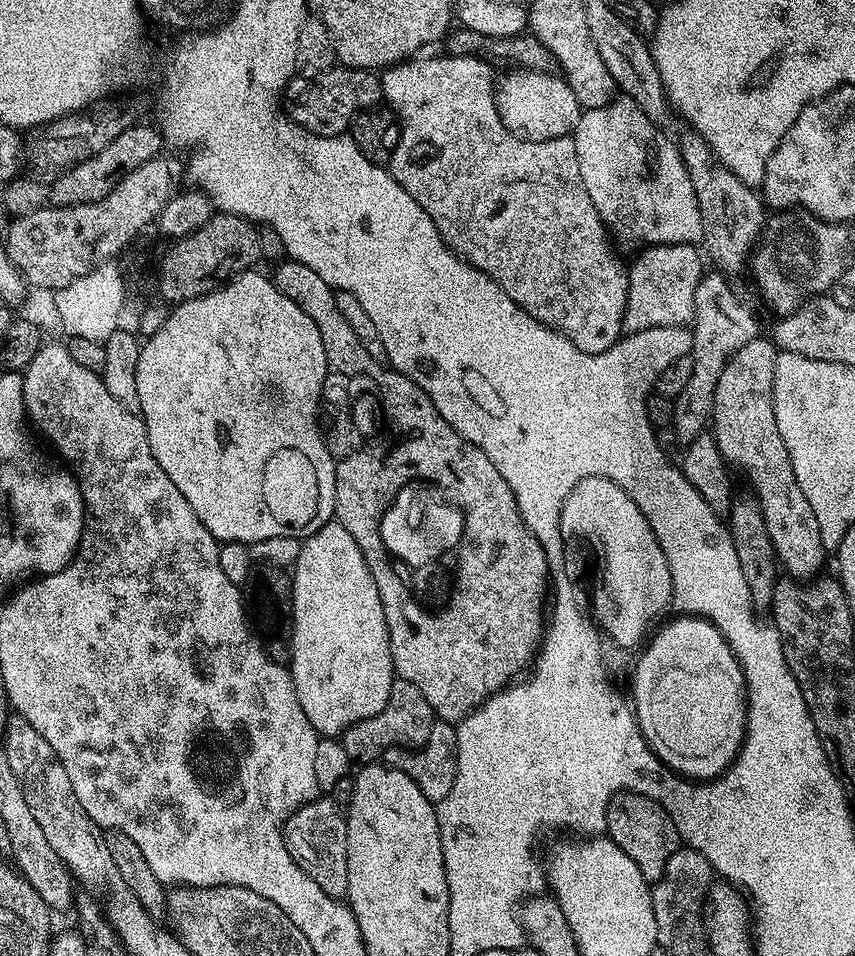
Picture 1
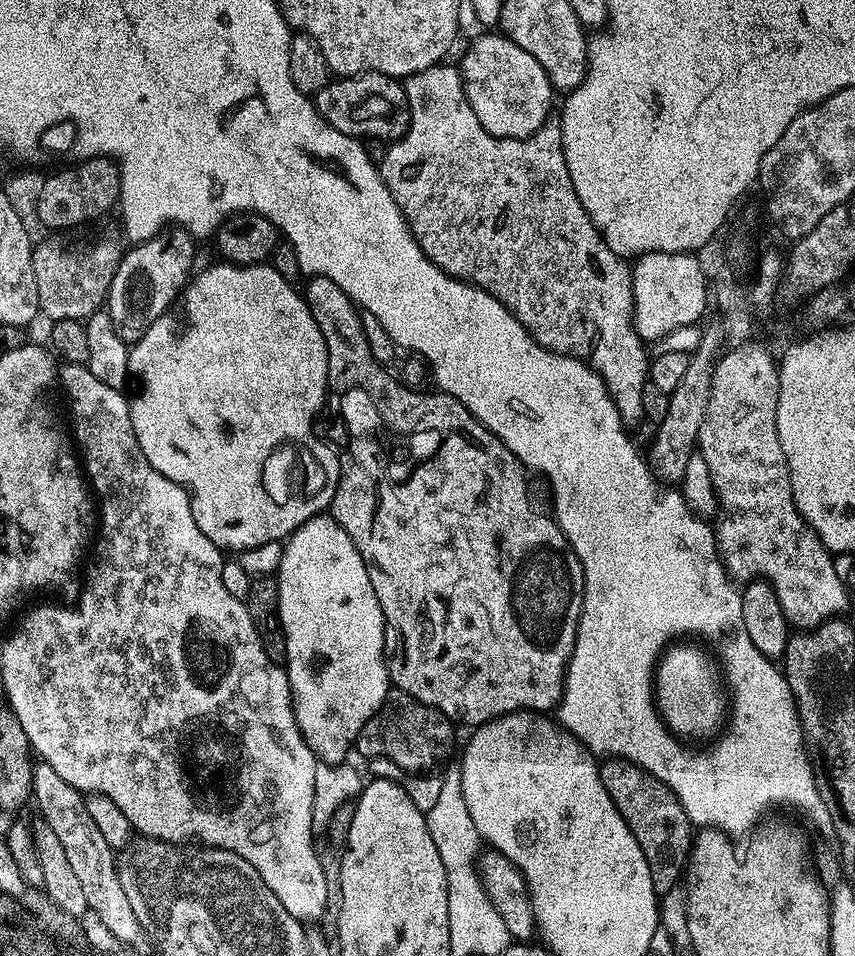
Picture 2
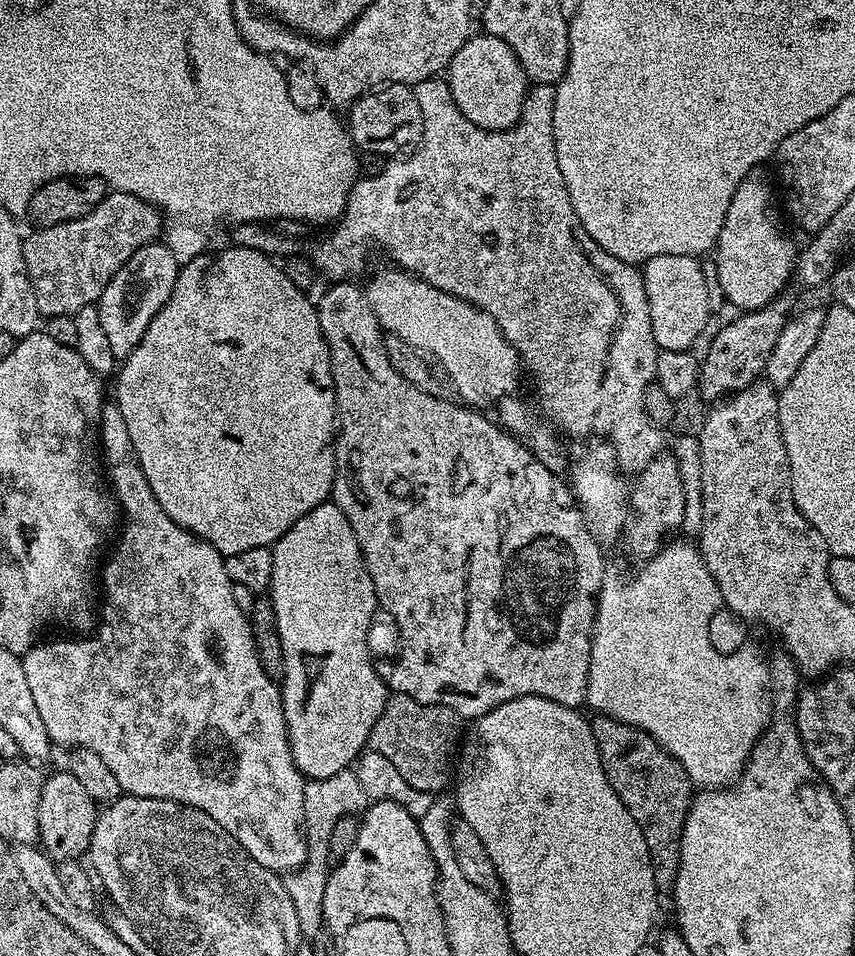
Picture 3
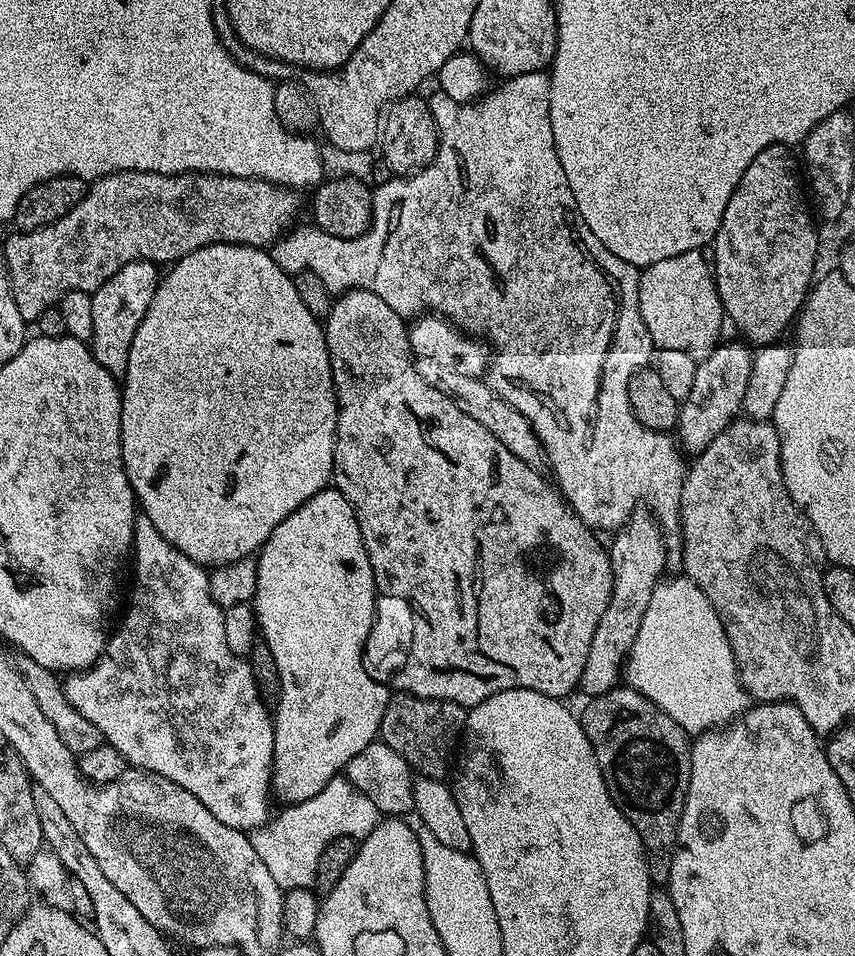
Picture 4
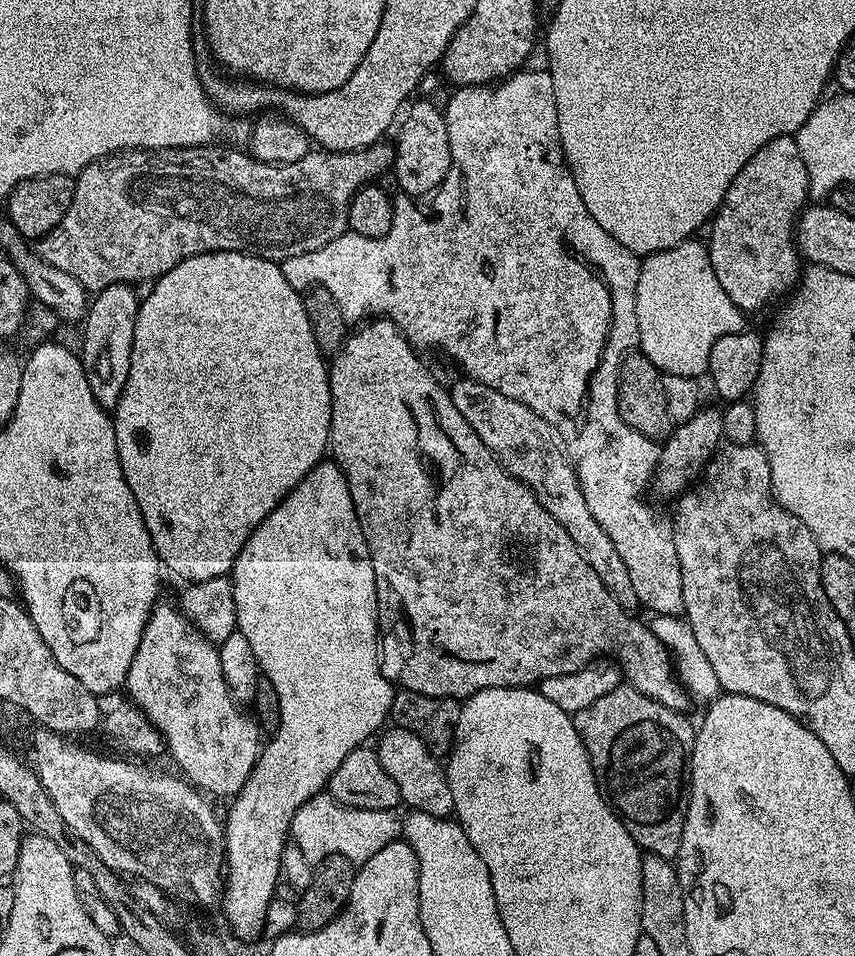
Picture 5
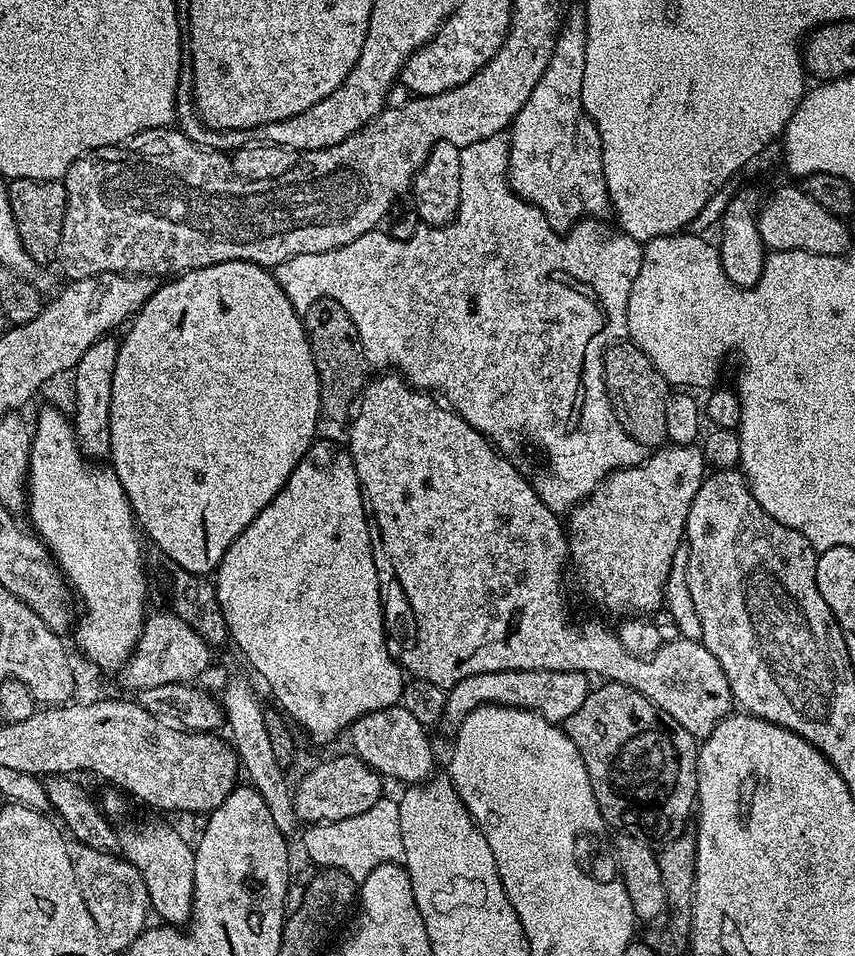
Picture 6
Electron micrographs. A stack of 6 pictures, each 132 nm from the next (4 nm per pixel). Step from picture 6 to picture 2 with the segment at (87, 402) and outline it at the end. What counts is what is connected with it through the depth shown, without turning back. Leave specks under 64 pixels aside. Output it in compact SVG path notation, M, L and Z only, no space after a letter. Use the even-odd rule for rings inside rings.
M172 226L167 230L162 230L146 242L131 245L121 255L120 265L116 268L106 297L106 311L108 317L114 322L114 328L129 346L140 340L142 334L146 334L146 330L150 330L150 326L154 326L156 319L168 311L183 293L190 279L190 273L193 271L192 263L196 260L196 244L197 241L185 228Z

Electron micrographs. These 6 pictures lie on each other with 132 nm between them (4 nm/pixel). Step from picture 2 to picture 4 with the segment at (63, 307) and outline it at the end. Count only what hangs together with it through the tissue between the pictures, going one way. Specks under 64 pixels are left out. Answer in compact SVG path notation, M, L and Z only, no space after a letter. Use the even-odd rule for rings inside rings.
M115 172L101 176L99 180L93 180L87 185L84 197L65 216L58 218L58 222L45 228L35 228L33 232L24 232L19 234L20 236L12 236L5 244L2 244L2 251L6 254L6 266L14 294L14 302L18 302L18 314L22 314L25 322L35 322L46 309L57 307L60 299L68 292L91 294L101 288L110 278L114 278L114 274L118 274L118 270L122 270L122 266L135 260L150 260L157 266L168 266L182 259L186 254L211 244L245 244L251 248L267 249L297 223L296 215L300 212L300 200L296 196L299 195L293 189L283 188L280 184L271 184L265 180L238 178L237 176L219 176L216 172L183 172L177 176L167 176L157 172Z

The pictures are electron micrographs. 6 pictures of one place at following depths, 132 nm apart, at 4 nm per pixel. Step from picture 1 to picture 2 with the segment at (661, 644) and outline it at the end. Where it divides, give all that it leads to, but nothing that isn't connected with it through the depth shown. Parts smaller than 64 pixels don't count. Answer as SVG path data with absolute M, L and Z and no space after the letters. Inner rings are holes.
M692 642L666 648L654 673L654 703L664 724L677 737L691 740L715 737L728 718L728 694L715 659Z

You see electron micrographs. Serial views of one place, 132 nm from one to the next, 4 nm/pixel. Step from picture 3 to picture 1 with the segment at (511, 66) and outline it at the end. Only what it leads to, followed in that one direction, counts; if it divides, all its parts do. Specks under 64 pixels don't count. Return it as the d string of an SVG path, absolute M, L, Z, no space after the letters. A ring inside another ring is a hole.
M514 68L496 84L496 109L504 128L530 141L549 141L571 135L579 127L583 109L563 77Z

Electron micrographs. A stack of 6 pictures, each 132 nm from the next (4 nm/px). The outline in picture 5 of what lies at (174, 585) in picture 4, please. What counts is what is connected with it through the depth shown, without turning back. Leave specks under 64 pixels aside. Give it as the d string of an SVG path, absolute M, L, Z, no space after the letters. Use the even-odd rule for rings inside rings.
M165 602L157 603L156 607L152 609L150 618L146 622L146 630L142 634L142 642L138 642L138 650L134 650L134 662L130 662L130 670L128 676L124 680L124 688L128 692L127 699L135 704L141 712L147 716L148 721L152 723L152 727L156 729L157 733L168 743L168 752L172 755L172 760L181 768L183 779L187 780L189 784L195 786L201 793L209 794L208 792L217 792L220 796L228 796L227 798L235 797L237 792L242 790L242 786L250 774L254 770L257 760L260 759L262 751L262 729L255 719L247 711L243 712L241 705L232 697L232 692L226 686L226 682L222 678L222 662L220 661L220 654L217 645L212 644L208 639L201 634L199 628L180 611L179 607L172 608Z

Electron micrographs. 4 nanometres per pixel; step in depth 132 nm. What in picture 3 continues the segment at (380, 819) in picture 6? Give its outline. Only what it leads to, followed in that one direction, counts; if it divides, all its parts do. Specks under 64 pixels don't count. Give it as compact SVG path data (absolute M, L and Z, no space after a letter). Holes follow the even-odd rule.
M352 770L330 774L330 778L308 780L305 783L302 827L304 839L308 842L308 853L301 868L283 877L285 890L294 902L295 913L298 914L301 937L311 938L316 931L324 928L324 895L330 871L327 843L330 841L330 832L334 829L334 824L344 816L363 813L369 803L368 796L362 794L362 785Z

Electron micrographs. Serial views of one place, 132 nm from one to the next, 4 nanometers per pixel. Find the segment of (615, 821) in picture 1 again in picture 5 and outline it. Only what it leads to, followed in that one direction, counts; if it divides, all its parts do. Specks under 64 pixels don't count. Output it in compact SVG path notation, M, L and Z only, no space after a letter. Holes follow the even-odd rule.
M624 682L620 687L610 690L610 694L602 694L598 702L586 706L586 710L574 716L576 729L586 746L596 775L600 795L624 823L637 846L645 853L667 860L680 855L684 819L688 813L690 761L696 741L696 728L684 715L683 711L662 706L662 702L642 694L639 687L632 685L631 688L628 682Z

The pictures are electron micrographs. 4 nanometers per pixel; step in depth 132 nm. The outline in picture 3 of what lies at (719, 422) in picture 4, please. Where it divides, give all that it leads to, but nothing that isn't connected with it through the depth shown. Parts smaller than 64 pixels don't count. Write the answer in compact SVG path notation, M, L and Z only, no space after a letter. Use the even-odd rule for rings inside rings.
M781 294L760 309L741 311L713 334L700 360L699 395L724 398L733 392L741 392L764 376L770 350L774 350L774 342L778 342L778 334L782 334L782 326L786 326L789 313L793 311L786 297Z

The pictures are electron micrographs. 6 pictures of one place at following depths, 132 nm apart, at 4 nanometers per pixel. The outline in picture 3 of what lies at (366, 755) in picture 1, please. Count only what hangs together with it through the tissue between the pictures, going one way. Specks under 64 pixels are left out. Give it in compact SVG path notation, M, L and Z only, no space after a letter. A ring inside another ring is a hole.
M401 692L389 695L382 714L378 714L378 722L374 722L374 730L370 730L368 748L382 754L394 765L394 770L414 786L414 790L440 794L444 787L451 785L454 780L454 765L458 760L458 749L462 744L461 717L444 704L423 704Z

